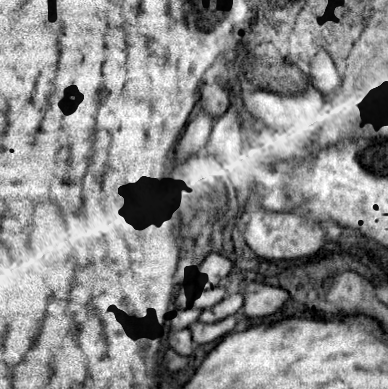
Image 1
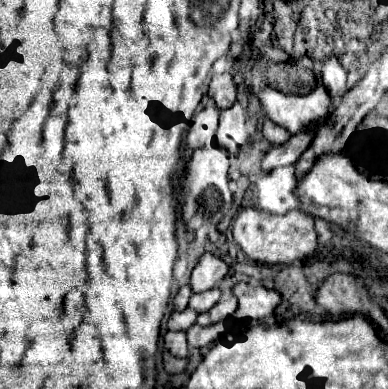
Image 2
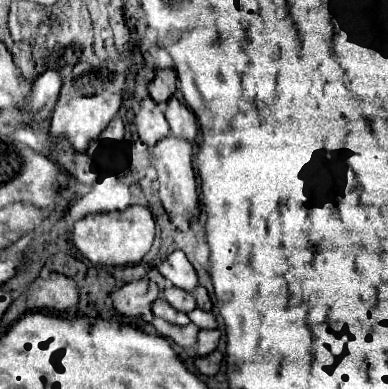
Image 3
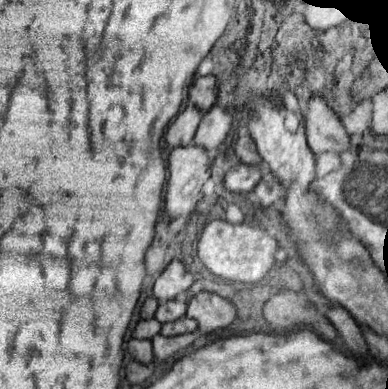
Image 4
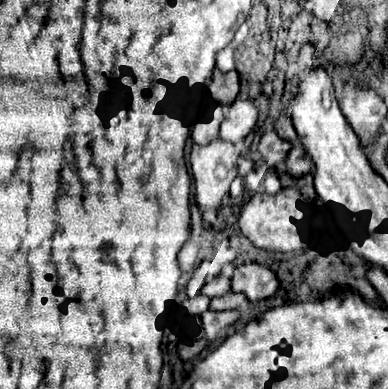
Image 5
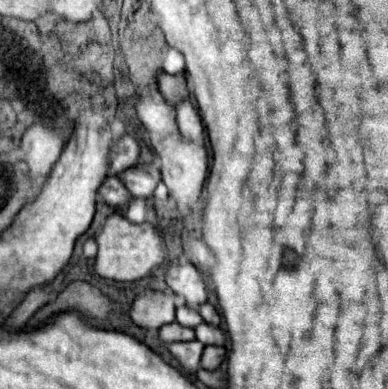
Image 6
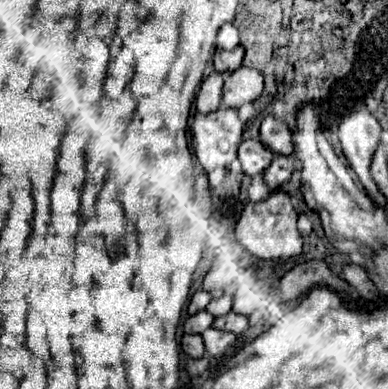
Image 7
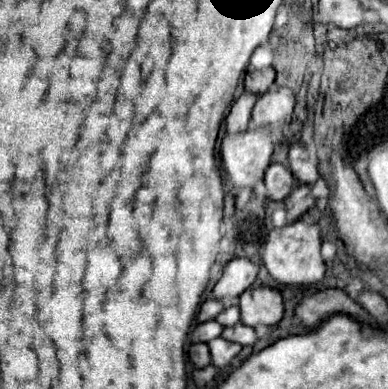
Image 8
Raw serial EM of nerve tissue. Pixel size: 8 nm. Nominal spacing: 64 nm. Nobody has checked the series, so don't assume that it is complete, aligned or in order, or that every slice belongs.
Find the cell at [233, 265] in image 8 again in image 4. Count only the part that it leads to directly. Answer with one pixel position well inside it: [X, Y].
[175, 279]

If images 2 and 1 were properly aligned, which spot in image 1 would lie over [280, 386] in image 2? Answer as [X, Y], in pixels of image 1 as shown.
[285, 383]

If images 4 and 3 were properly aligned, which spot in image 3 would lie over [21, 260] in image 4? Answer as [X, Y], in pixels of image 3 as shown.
[330, 259]

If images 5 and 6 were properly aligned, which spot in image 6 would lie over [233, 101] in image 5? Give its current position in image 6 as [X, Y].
[166, 105]

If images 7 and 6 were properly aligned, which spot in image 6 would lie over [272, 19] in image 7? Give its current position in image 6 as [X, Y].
[127, 42]

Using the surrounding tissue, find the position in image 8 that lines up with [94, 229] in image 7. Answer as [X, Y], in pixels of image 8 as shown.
[106, 233]

